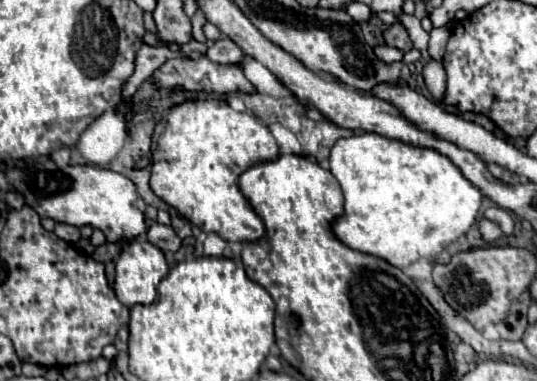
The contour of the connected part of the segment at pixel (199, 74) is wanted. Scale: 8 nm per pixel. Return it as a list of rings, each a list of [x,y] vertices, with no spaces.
[[[207,55],[199,57],[197,61],[191,59],[169,59],[165,61],[155,73],[153,79],[159,87],[183,87],[187,91],[209,91],[209,93],[233,93],[233,91],[255,91],[255,87],[245,79],[243,71],[239,65],[221,65],[221,63],[213,63],[211,59],[207,59]]]

